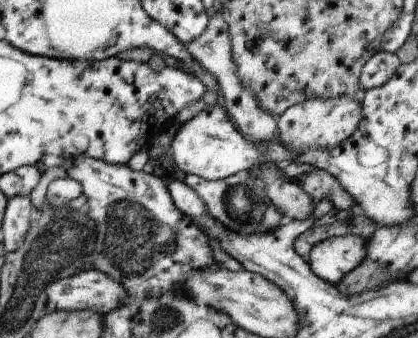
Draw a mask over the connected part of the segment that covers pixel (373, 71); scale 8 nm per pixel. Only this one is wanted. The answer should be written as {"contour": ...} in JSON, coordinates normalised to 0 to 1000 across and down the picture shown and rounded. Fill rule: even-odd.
{"contour":[[[909,148],[866,201],[859,254],[883,266],[919,251],[940,228],[940,216],[955,204],[957,192],[955,169],[945,157]]]}

